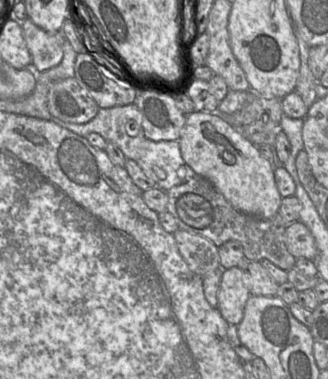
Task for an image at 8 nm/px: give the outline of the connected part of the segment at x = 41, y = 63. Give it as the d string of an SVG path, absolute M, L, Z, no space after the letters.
M27 19L21 25L23 37L37 72L57 66L63 59L65 36L62 30L49 34Z

